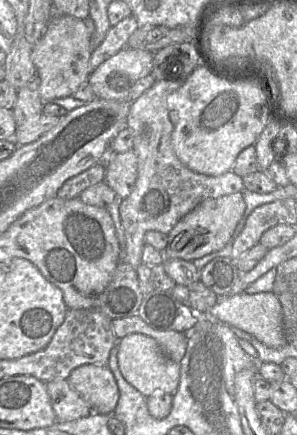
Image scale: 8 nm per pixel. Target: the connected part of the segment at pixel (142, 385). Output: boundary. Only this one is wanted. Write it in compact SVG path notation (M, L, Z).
M129 334L117 342L118 366L129 384L136 388L145 397L156 392L173 394L179 384L179 364L166 356L158 342L144 334Z

